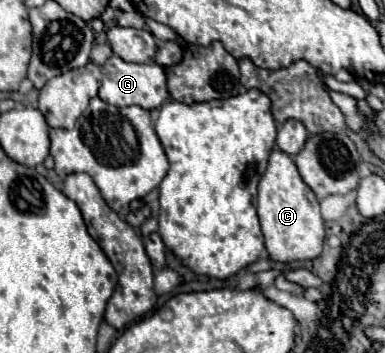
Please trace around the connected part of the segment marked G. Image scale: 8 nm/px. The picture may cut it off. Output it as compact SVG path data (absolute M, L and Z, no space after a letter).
M113 55L103 65L103 79L99 87L99 97L115 107L127 107L127 105L139 105L143 109L157 109L167 101L171 95L167 93L167 75L165 67L157 63L127 63L121 57Z

